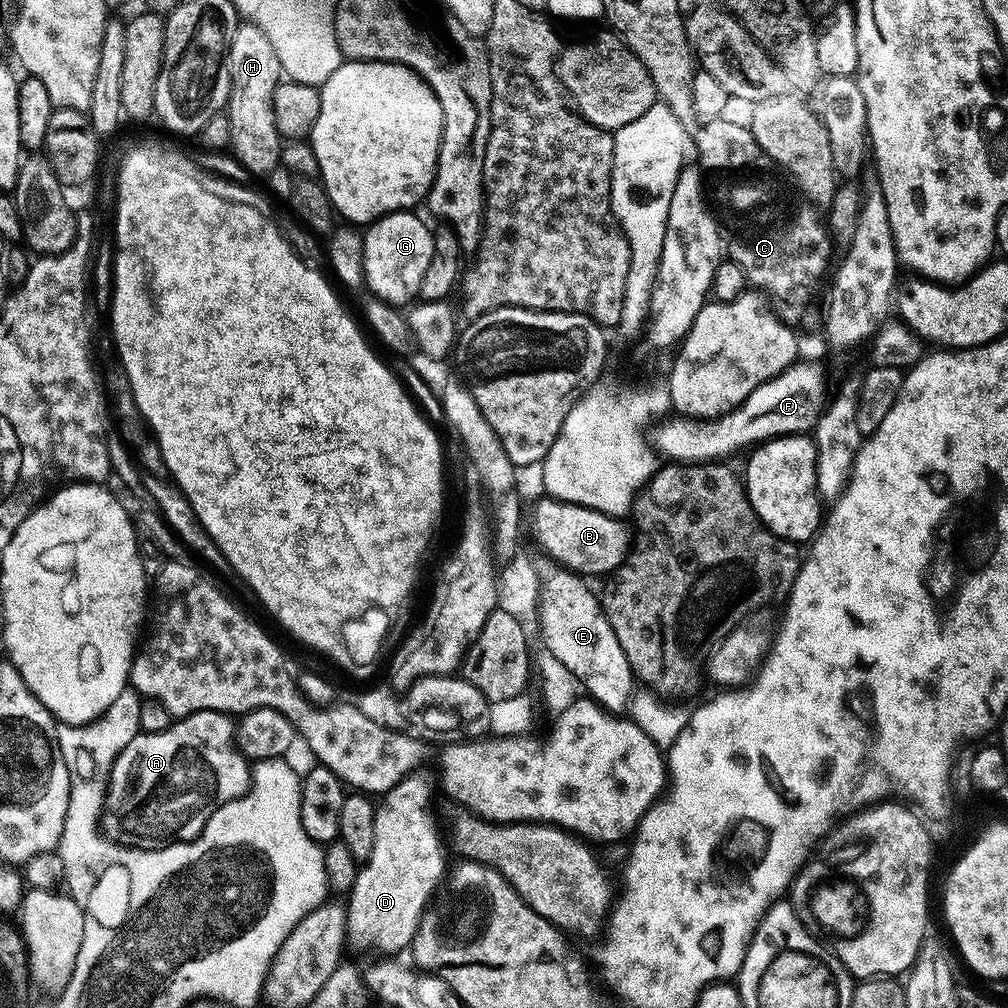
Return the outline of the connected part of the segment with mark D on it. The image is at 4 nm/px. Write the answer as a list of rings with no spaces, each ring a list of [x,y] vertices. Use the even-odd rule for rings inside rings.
[[[420,775],[405,776],[402,782],[395,784],[389,792],[383,793],[376,804],[374,850],[370,858],[363,861],[358,878],[346,900],[347,943],[351,947],[353,944],[360,952],[366,951],[367,948],[380,952],[376,954],[396,954],[392,952],[400,952],[403,948],[405,951],[412,943],[420,919],[424,917],[425,908],[428,907],[437,889],[441,887],[446,875],[445,845],[442,843],[441,833],[440,836],[436,833],[436,824],[432,821],[432,814],[428,810],[428,802],[432,798],[432,784],[426,777]]]

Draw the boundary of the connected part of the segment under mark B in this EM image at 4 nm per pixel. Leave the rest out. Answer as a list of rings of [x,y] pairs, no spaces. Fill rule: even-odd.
[[[543,498],[532,512],[532,532],[549,559],[584,578],[607,577],[628,556],[634,539],[623,519],[607,516],[593,508],[571,504],[565,500]]]

